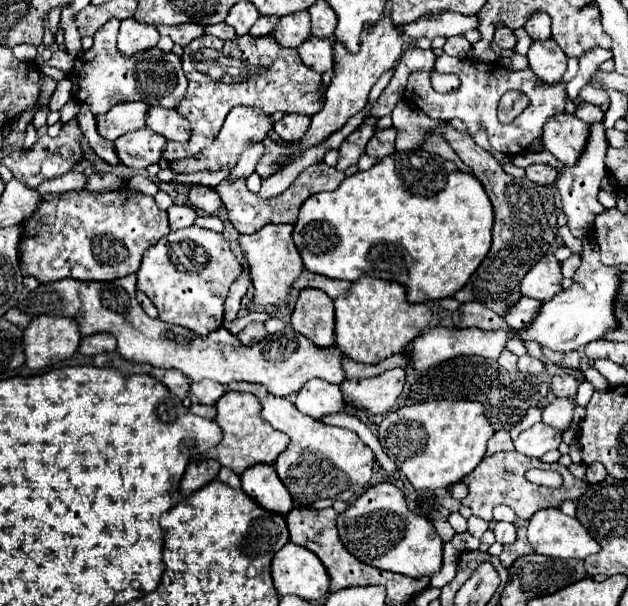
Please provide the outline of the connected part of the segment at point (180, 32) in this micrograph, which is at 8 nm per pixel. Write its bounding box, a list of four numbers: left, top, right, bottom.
[157,24,205,46]

